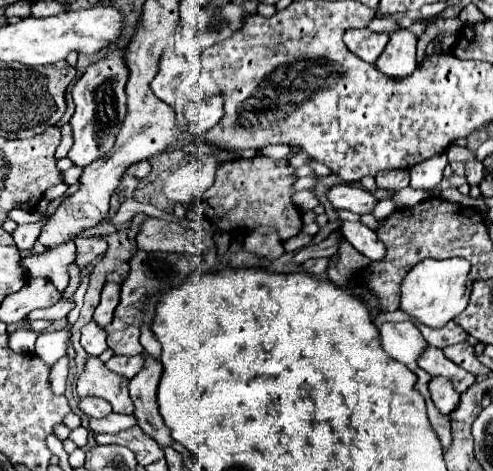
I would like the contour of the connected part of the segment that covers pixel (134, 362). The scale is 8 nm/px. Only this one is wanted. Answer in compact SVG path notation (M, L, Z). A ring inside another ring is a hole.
M116 355L106 363L106 367L126 379L132 379L142 369L142 355L130 357L130 359L118 359Z

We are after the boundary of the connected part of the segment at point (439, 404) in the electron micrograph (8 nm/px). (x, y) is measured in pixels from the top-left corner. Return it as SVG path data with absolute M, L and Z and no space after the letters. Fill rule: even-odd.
M432 377L432 381L428 383L428 391L432 395L432 401L434 401L436 409L442 415L450 415L460 401L460 395L454 391L452 383L444 377Z

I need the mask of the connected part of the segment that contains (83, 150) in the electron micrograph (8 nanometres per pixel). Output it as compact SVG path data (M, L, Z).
M114 51L106 59L100 59L98 63L90 65L88 71L80 77L80 81L72 89L74 103L76 103L76 113L70 119L74 143L66 157L76 167L86 167L96 159L106 157L110 153L110 149L114 147L116 135L118 135L120 125L126 115L124 85L128 81L128 67L124 63L122 55L124 55L122 51Z

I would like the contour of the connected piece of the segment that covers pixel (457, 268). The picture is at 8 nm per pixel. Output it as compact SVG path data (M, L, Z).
M424 259L418 267L412 267L410 275L402 281L400 309L428 327L442 327L456 315L460 315L470 299L472 279L468 277L470 263L466 259Z

